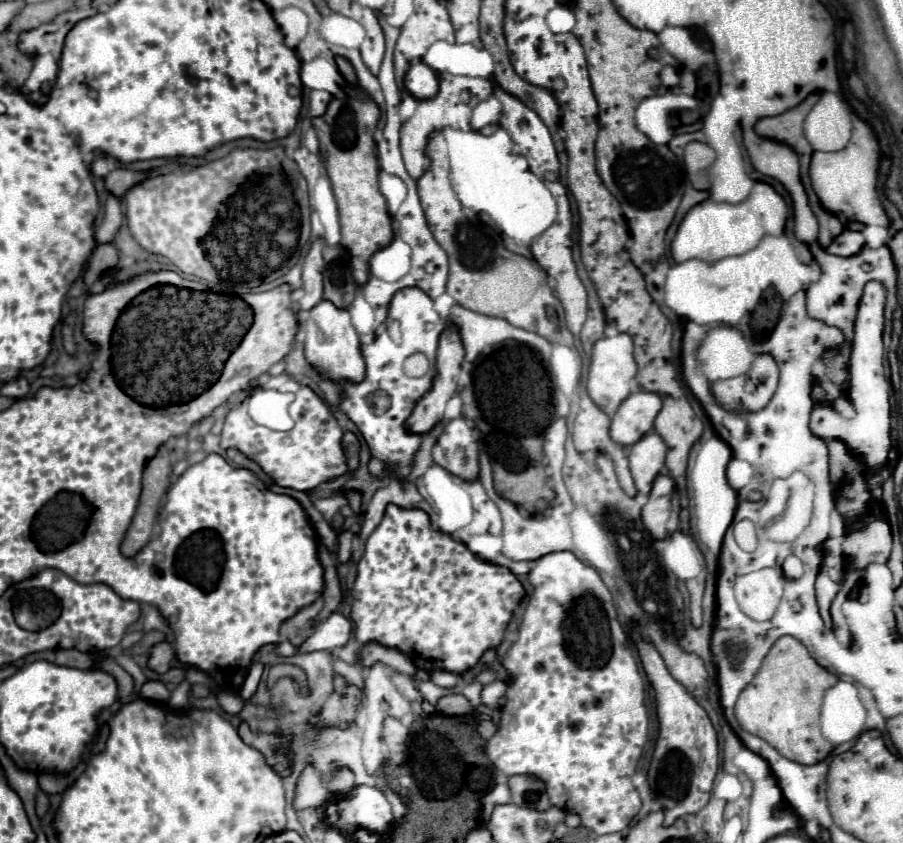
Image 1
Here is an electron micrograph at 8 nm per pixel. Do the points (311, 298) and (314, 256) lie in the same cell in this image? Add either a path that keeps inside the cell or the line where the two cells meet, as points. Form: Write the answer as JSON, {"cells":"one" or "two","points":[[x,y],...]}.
{"cells":"one","points":[[315,277]]}

